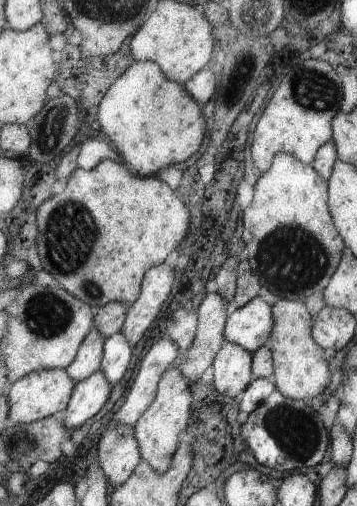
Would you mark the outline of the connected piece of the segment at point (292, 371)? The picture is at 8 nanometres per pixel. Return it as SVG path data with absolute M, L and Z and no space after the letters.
M278 299L272 303L272 337L268 341L270 353L272 353L272 365L274 365L274 385L276 391L286 395L294 401L310 401L318 393L322 393L324 385L328 383L330 371L322 357L322 349L316 341L312 341L312 329L310 329L310 311L306 311L304 303L294 303L286 299Z

